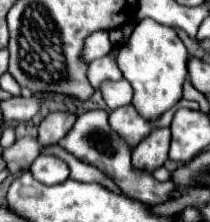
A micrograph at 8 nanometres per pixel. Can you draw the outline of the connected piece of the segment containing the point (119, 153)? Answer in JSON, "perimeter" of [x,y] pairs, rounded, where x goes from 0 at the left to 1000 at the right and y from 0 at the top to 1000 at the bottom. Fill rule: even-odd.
{"perimeter":[[[429,491],[390,518],[371,518],[352,572],[314,599],[305,626],[286,626],[267,644],[276,662],[295,662],[305,680],[343,689],[352,707],[371,707],[381,725],[419,734],[419,743],[448,743],[457,761],[476,761],[505,797],[524,797],[581,869],[600,869],[610,887],[638,887],[676,914],[714,914],[714,923],[752,923],[752,914],[781,914],[800,896],[800,869],[829,851],[829,824],[800,815],[800,824],[762,824],[743,815],[705,770],[676,770],[676,761],[638,761],[629,743],[629,671],[619,653],[524,572],[514,554],[514,500],[495,491]]]}

